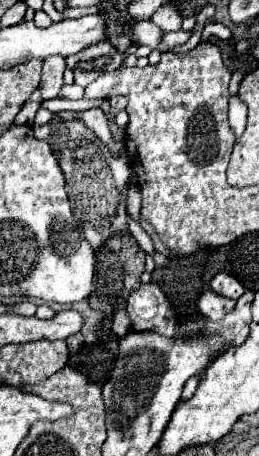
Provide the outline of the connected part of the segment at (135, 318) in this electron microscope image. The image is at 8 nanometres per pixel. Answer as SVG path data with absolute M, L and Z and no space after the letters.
M142 283L130 297L126 307L132 331L156 331L172 337L178 315L172 311L166 295L156 283Z

